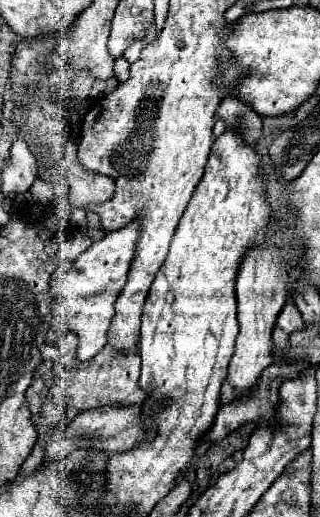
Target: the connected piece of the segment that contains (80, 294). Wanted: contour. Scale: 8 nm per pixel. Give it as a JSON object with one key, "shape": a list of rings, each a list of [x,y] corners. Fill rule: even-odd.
{"shape":[[[134,219],[126,227],[108,231],[100,241],[94,241],[84,253],[78,255],[78,261],[72,263],[70,271],[62,277],[62,281],[54,281],[52,285],[54,303],[62,303],[62,307],[66,309],[70,331],[78,333],[80,337],[76,353],[80,361],[92,359],[108,343],[108,329],[114,317],[114,303],[122,287],[126,285],[140,233],[142,225],[138,219]]]}

